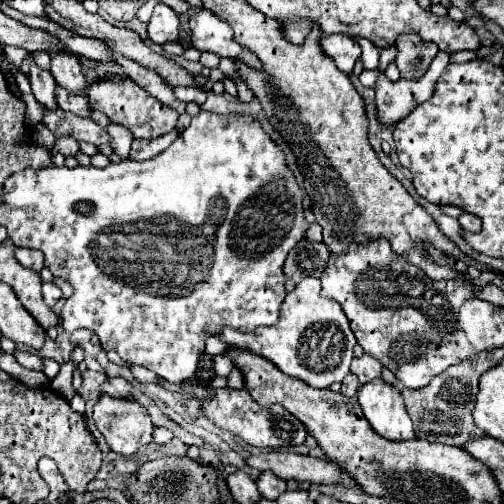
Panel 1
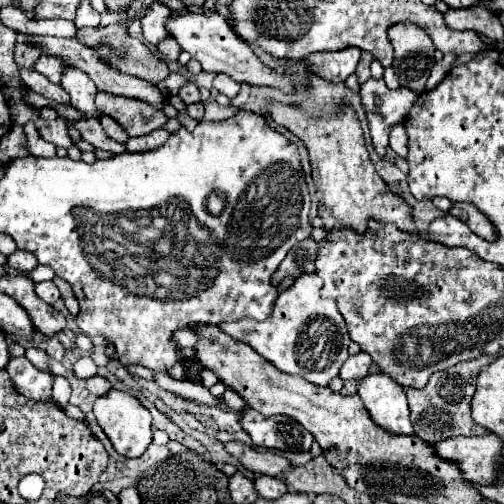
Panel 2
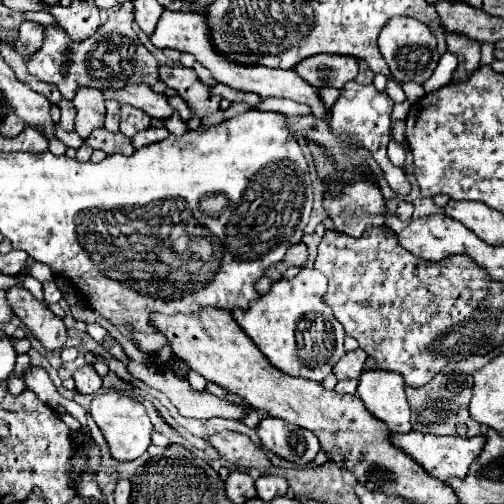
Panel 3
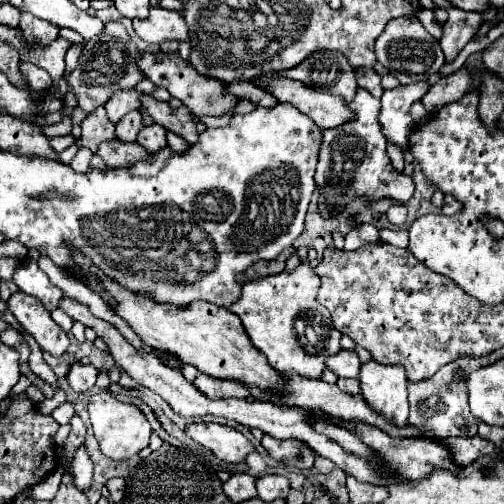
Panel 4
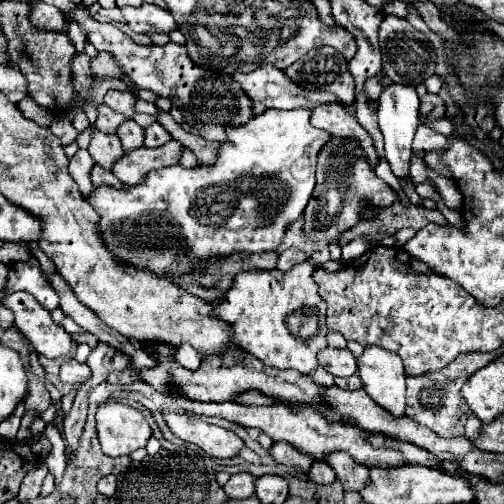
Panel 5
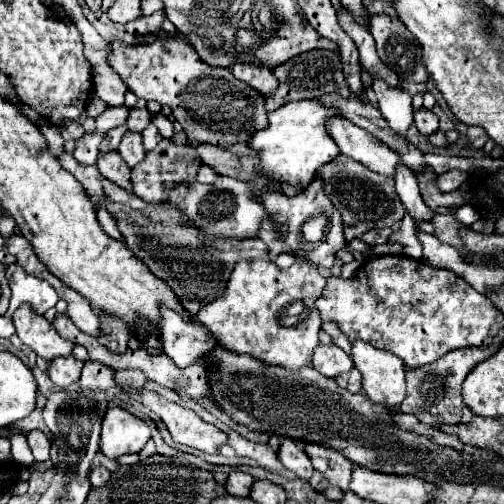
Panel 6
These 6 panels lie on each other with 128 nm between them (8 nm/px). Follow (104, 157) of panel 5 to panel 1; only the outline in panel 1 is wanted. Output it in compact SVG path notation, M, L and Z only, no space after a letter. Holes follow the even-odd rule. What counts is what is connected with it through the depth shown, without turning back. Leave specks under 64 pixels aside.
M54 52L52 54L52 76L58 86L68 88L68 92L84 92L88 94L90 84L84 76L76 56L70 56L66 52Z

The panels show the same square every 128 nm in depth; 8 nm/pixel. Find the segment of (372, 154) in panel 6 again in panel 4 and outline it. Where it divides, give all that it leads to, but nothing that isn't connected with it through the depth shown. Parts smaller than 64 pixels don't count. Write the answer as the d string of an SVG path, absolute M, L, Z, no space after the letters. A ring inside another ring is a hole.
M262 74L258 78L258 84L270 90L280 102L288 102L296 106L302 114L314 120L322 130L338 128L340 124L352 120L352 110L338 96L316 92L296 80L286 80L272 74Z

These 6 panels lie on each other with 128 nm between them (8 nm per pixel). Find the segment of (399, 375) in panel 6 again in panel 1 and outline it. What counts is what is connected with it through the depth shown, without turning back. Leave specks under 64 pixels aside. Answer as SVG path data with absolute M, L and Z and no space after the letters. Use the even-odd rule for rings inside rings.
M376 378L358 390L358 402L370 426L388 440L416 438L402 394L396 386Z

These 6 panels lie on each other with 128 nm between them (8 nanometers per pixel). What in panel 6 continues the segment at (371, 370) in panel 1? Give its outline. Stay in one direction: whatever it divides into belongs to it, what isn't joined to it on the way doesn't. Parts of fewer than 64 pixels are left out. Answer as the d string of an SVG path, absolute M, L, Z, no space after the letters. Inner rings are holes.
M330 344L330 346L318 346L314 350L312 368L316 368L320 374L324 374L328 378L336 378L338 374L350 372L354 368L354 362L344 350Z

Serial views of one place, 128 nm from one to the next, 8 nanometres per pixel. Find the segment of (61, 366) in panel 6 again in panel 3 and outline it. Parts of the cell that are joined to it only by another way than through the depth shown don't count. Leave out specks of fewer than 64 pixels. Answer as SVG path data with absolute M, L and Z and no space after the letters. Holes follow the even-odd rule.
M92 364L78 368L72 378L76 382L76 392L80 394L96 394L102 388L102 378L96 374Z

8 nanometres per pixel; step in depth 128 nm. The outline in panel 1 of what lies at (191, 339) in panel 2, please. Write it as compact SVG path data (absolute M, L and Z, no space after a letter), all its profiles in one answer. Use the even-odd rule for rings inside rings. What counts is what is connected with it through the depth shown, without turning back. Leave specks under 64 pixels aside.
M304 278L292 292L286 294L276 326L256 328L256 332L236 332L234 328L222 328L214 336L222 338L222 342L228 346L248 348L264 356L288 376L300 378L314 388L328 388L332 382L342 382L342 378L350 372L350 362L354 358L352 348L356 344L354 332L350 330L348 318L340 304L320 296L318 278Z

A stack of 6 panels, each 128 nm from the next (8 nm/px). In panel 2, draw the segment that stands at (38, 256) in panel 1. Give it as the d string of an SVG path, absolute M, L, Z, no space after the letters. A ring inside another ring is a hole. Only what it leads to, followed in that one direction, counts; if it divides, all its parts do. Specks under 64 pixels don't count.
M16 250L12 256L8 256L8 268L16 270L16 272L30 272L32 268L38 266L36 256L32 256L32 252L24 252L24 250Z

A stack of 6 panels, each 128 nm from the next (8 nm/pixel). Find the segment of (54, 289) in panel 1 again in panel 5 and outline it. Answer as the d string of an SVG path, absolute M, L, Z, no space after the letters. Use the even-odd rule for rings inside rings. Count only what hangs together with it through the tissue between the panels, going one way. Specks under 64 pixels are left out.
M30 258L28 262L16 262L10 266L8 280L4 284L4 296L18 290L32 294L46 310L58 308L58 296L52 286L44 280L40 262L36 258Z

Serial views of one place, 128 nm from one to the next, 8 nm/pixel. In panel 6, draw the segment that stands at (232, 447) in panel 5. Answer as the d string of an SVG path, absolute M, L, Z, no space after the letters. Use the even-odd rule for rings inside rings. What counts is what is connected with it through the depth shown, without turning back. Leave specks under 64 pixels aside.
M122 388L126 394L130 394L132 400L144 404L146 408L150 408L152 412L156 412L162 422L166 424L166 428L172 434L172 440L208 454L216 454L218 446L226 444L228 438L222 430L218 430L216 426L204 422L200 416L196 416L192 410L174 404L162 396L158 396L156 392L140 392L134 388Z

